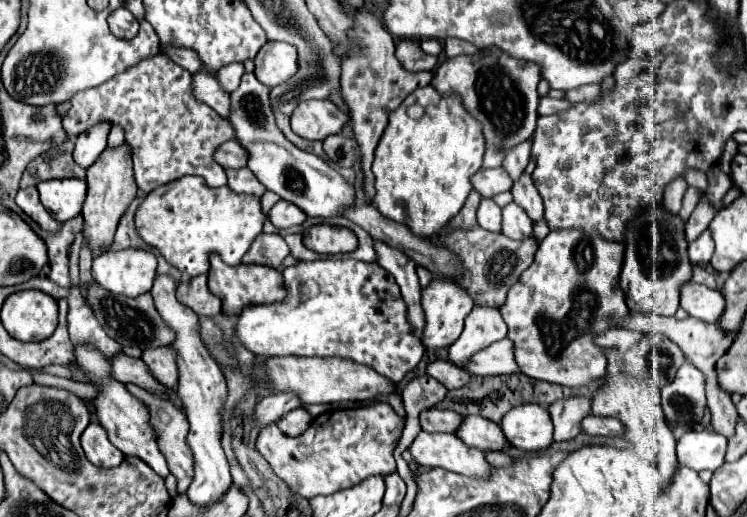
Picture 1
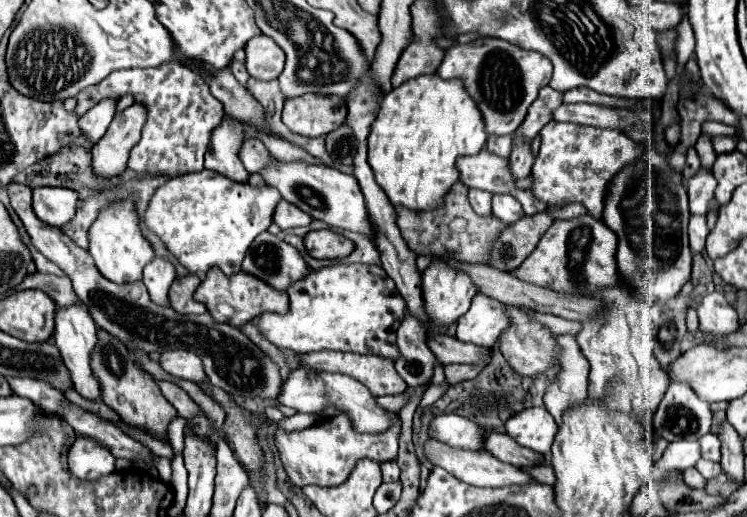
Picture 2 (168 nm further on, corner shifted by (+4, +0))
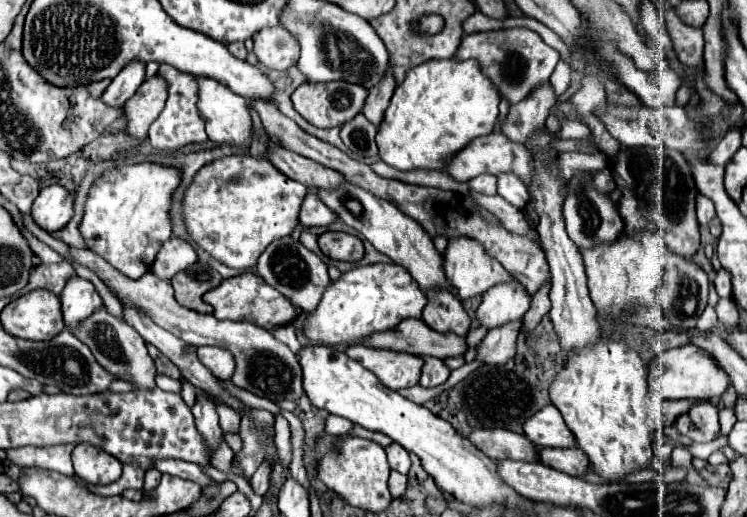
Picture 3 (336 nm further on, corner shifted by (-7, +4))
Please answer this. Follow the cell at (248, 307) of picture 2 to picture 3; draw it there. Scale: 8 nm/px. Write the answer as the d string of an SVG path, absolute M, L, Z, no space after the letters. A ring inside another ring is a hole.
M253 271L235 275L231 279L223 279L223 283L219 283L219 287L215 287L203 295L203 301L213 305L213 309L215 309L213 315L217 319L251 321L267 331L271 331L279 325L287 325L301 315L299 307L295 307L285 295L279 295L279 291L275 291L269 283L263 283L263 279L259 279L259 275L255 275Z

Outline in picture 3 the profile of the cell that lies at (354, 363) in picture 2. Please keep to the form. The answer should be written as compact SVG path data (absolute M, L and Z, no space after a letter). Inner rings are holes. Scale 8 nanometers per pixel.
M349 345L347 355L375 373L379 381L393 391L419 383L423 359L417 355L391 349L373 349L365 345Z

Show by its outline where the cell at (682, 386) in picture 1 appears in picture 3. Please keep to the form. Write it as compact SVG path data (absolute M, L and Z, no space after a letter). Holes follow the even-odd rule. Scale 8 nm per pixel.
M699 401L675 421L681 435L691 441L713 441L719 433L719 407L709 401Z

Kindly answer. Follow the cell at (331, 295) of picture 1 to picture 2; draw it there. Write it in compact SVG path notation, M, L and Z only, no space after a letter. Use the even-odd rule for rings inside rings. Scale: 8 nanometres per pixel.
M336 263L320 271L312 271L308 279L292 285L288 289L290 311L284 315L264 313L258 319L260 331L280 349L292 349L294 353L314 353L314 351L352 351L360 355L380 355L386 359L396 359L396 329L400 327L406 315L406 301L396 291L396 285L386 275L380 265L362 265L362 263Z

